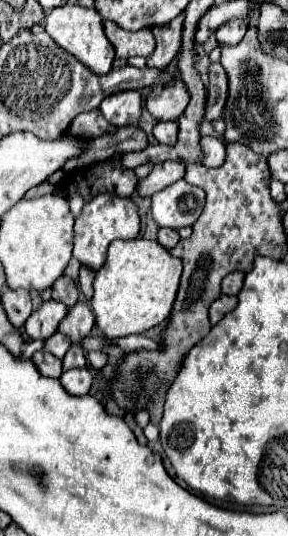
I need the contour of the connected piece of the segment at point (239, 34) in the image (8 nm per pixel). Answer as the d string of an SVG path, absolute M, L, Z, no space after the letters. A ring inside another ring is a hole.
M244 19L226 21L216 31L216 39L218 39L218 43L224 43L224 45L238 45L246 33L246 27L248 27L248 21L244 21Z

